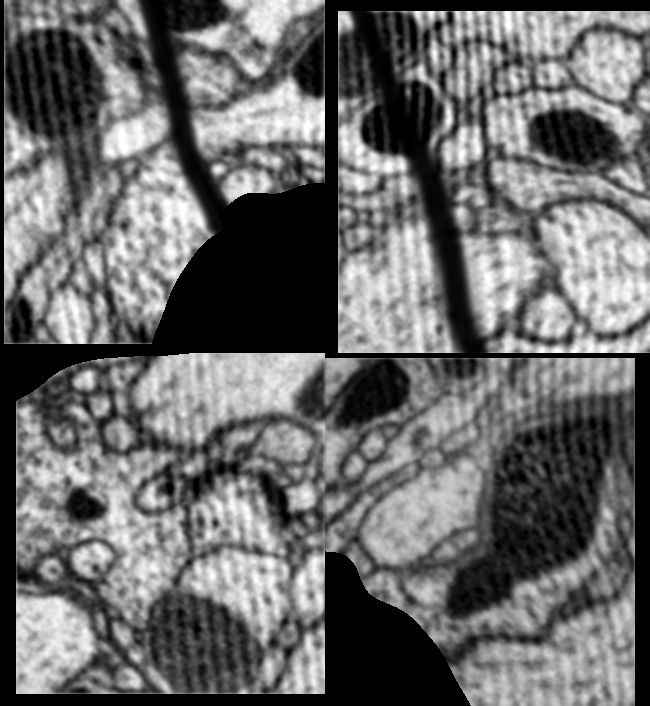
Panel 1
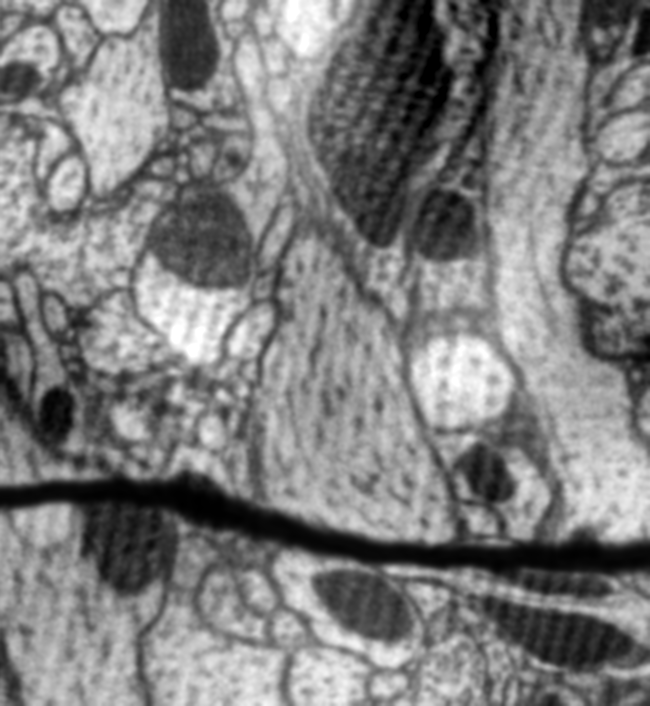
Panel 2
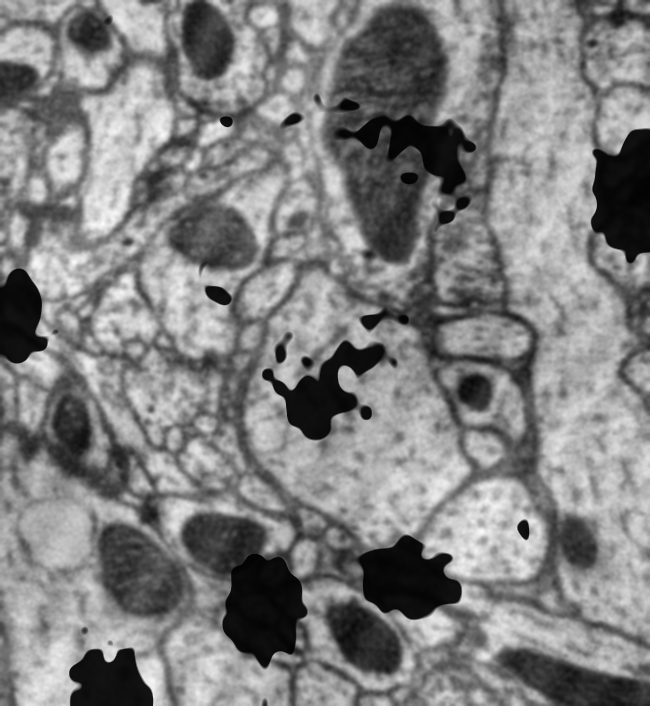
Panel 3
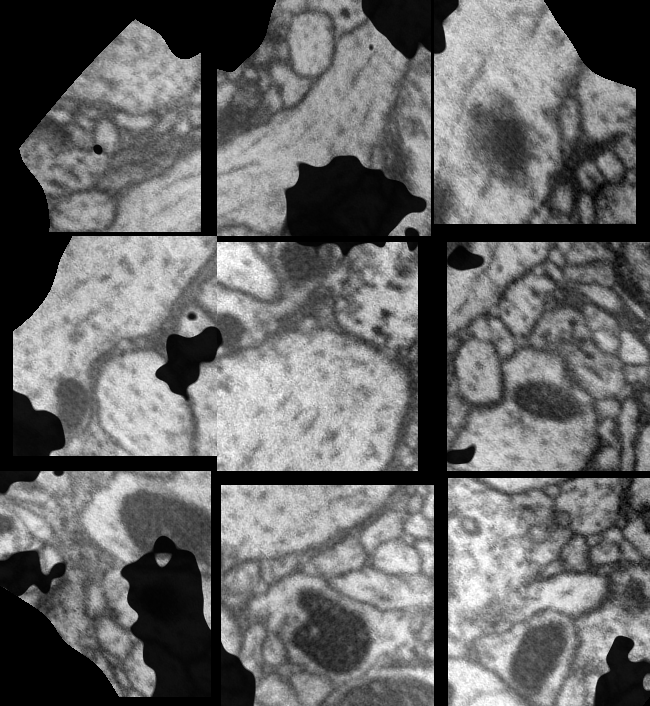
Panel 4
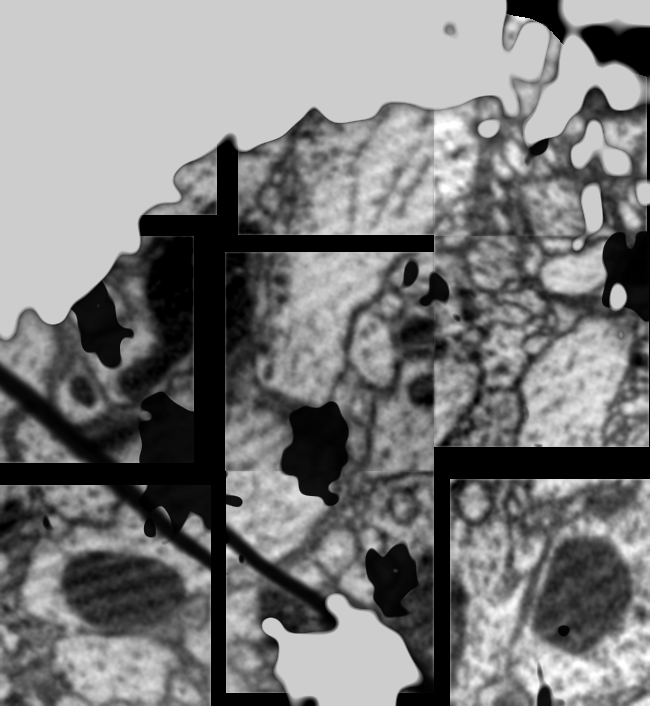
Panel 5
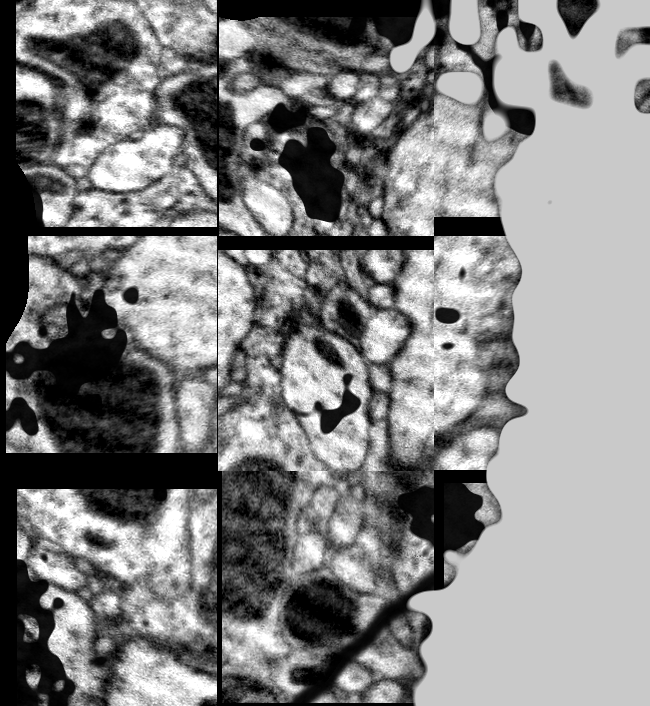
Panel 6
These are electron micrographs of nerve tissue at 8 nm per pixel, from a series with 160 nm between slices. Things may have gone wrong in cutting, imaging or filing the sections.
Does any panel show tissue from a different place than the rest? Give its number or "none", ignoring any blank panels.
none

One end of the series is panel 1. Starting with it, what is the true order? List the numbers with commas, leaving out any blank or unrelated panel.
1, 2, 3, 4, 5, 6

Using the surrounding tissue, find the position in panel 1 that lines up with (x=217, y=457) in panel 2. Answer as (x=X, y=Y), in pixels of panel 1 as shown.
(x=394, y=172)

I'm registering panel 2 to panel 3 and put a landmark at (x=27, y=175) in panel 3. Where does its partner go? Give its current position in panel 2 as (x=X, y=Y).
(x=27, y=179)

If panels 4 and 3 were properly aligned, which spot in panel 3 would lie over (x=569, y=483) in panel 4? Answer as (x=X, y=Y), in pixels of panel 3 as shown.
(x=154, y=310)

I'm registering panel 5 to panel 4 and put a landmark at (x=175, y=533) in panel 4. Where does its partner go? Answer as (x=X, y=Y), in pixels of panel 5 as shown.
(x=136, y=595)

